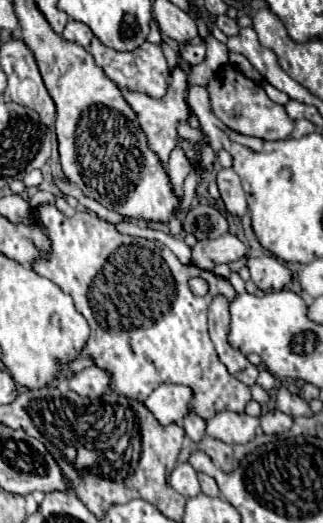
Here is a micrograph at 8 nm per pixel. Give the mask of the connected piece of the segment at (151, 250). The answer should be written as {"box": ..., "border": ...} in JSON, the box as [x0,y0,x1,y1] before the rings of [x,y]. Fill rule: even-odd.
{"box":[33,205,251,419],"border":[[[43,205],[35,211],[35,217],[43,227],[47,227],[53,245],[51,259],[33,263],[33,271],[41,277],[51,279],[61,287],[63,293],[69,293],[73,297],[77,311],[81,311],[91,327],[91,337],[81,355],[93,357],[97,367],[111,373],[113,391],[123,393],[129,399],[145,401],[157,385],[181,383],[193,389],[193,411],[203,419],[209,419],[219,411],[245,413],[245,405],[251,401],[251,389],[229,375],[227,367],[219,361],[207,333],[207,313],[211,301],[217,295],[223,295],[229,301],[237,297],[233,285],[227,279],[199,269],[193,263],[183,265],[175,257],[175,253],[159,241],[121,235],[111,223],[99,219],[89,211],[65,217],[57,207]],[[189,277],[203,277],[209,283],[209,293],[205,297],[195,297],[187,285]]]}

